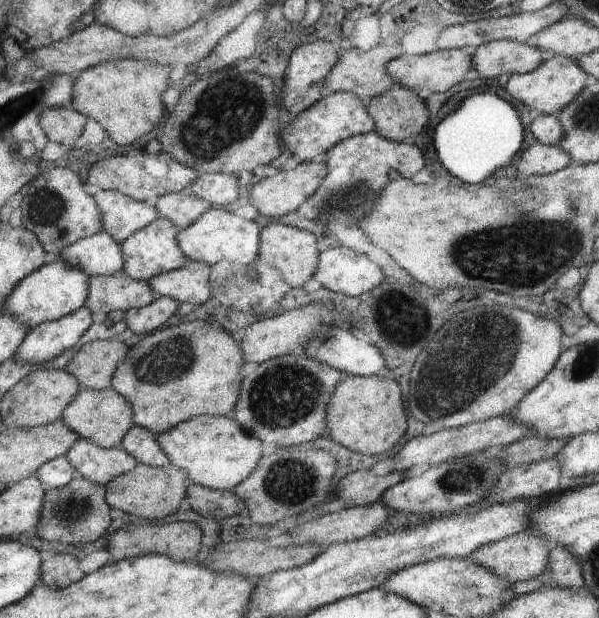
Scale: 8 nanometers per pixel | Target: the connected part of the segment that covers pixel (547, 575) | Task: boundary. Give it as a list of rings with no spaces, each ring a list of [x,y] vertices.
[[[560,545],[552,546],[548,553],[546,569],[537,577],[544,581],[544,584],[555,587],[568,587],[568,589],[582,589],[582,567],[570,551],[566,551]]]

